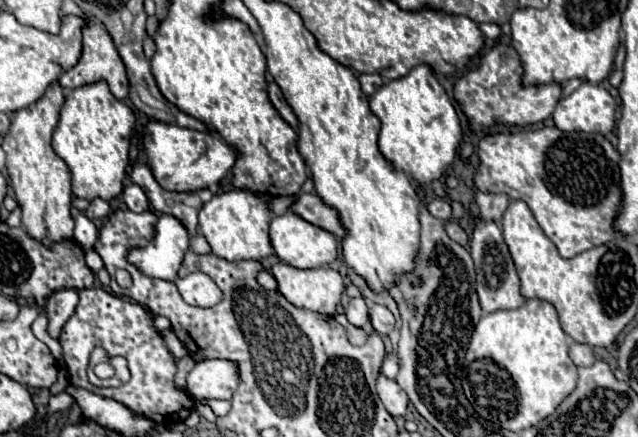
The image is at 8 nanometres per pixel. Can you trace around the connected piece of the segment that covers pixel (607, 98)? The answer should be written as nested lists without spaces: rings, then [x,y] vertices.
[[[584,81],[572,95],[560,99],[554,123],[560,131],[584,131],[608,135],[614,129],[614,97],[600,85]]]

